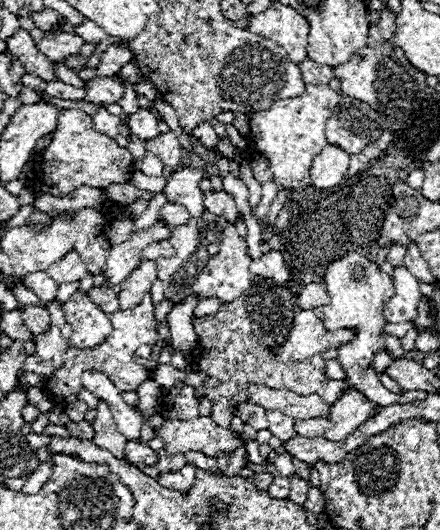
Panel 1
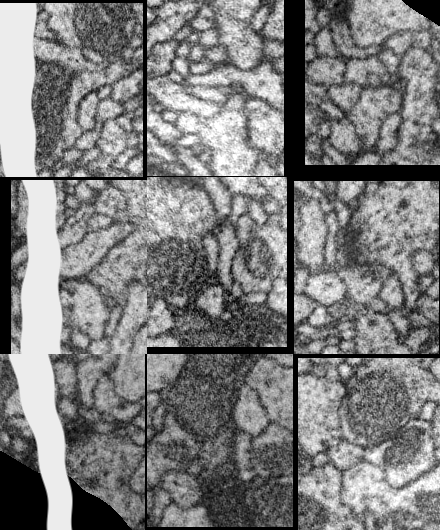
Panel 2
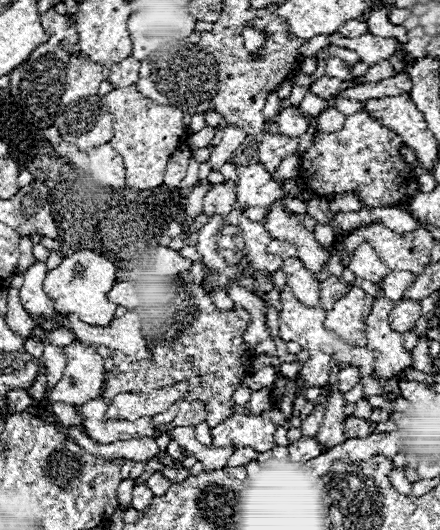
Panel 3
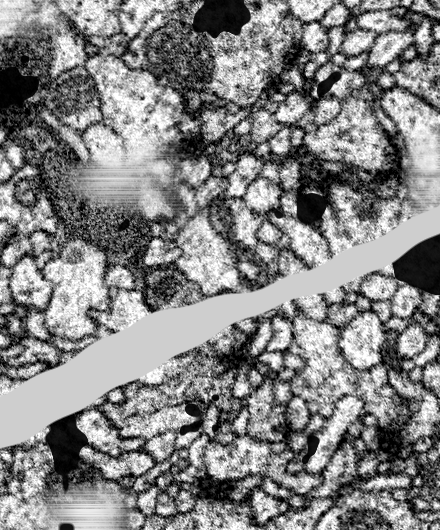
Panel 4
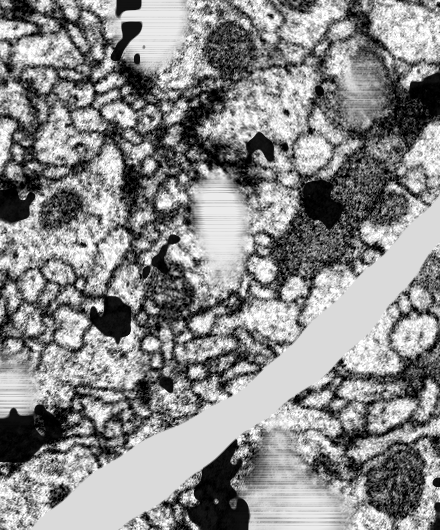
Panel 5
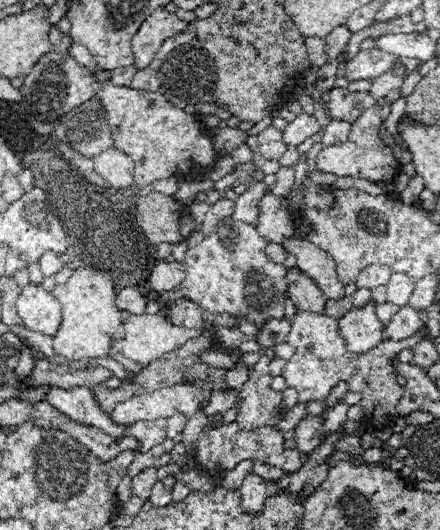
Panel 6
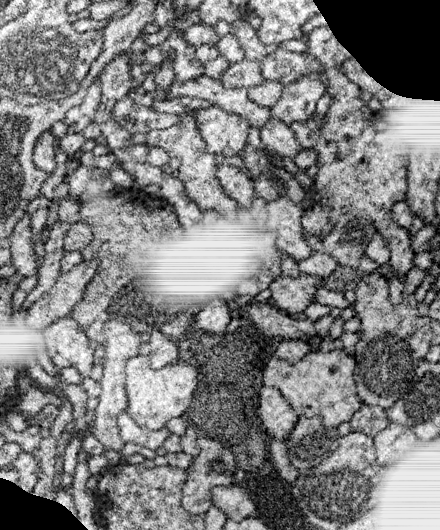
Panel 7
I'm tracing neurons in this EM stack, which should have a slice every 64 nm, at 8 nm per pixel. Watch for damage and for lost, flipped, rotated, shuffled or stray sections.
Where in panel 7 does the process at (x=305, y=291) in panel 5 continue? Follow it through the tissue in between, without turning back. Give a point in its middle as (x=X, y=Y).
(x=163, y=351)

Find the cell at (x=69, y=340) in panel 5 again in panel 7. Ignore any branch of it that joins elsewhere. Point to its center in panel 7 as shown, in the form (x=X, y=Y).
(x=225, y=133)

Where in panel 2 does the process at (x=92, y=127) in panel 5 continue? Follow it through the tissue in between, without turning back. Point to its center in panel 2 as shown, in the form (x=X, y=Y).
(x=423, y=262)

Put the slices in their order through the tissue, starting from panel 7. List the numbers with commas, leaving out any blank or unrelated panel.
7, 2, 3, 1, 4, 6, 5

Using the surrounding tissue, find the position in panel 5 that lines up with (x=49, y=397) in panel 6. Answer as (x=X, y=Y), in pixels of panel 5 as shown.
(x=406, y=414)

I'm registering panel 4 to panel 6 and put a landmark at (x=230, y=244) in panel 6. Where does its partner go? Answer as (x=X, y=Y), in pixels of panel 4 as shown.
(x=222, y=225)

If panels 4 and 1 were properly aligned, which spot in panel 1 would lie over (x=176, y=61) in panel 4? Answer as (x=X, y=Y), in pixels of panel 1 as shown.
(x=254, y=83)

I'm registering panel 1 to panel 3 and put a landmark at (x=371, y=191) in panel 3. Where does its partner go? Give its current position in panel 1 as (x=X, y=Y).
(x=68, y=191)

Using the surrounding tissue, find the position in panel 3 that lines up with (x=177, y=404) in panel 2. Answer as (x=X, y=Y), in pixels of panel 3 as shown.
(x=65, y=231)

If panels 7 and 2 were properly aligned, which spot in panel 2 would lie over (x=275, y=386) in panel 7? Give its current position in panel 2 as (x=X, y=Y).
(x=255, y=390)

